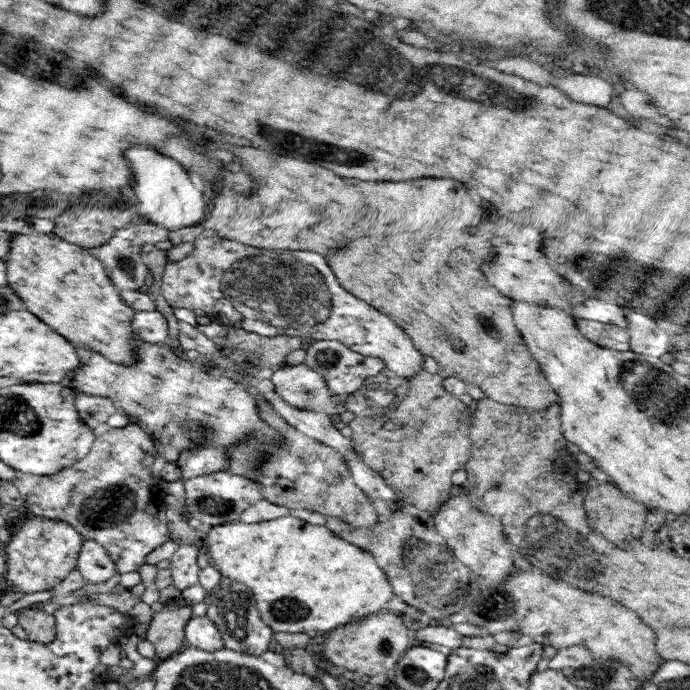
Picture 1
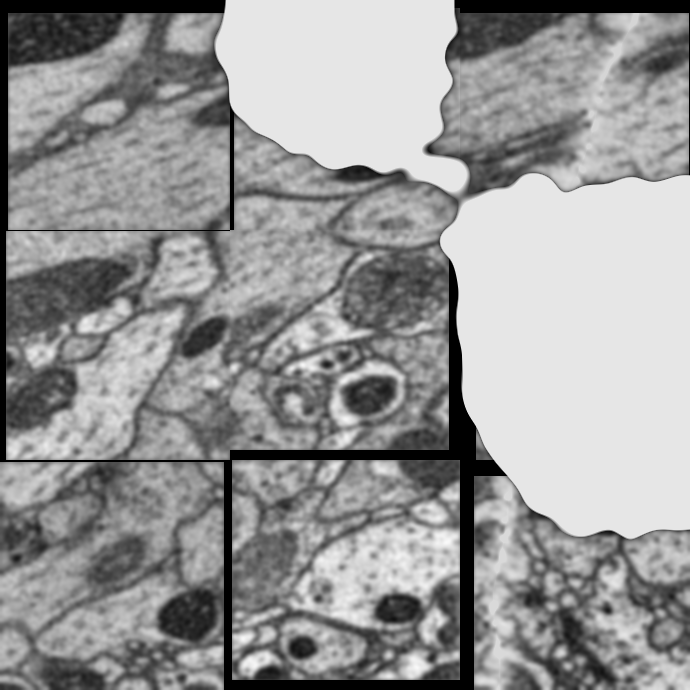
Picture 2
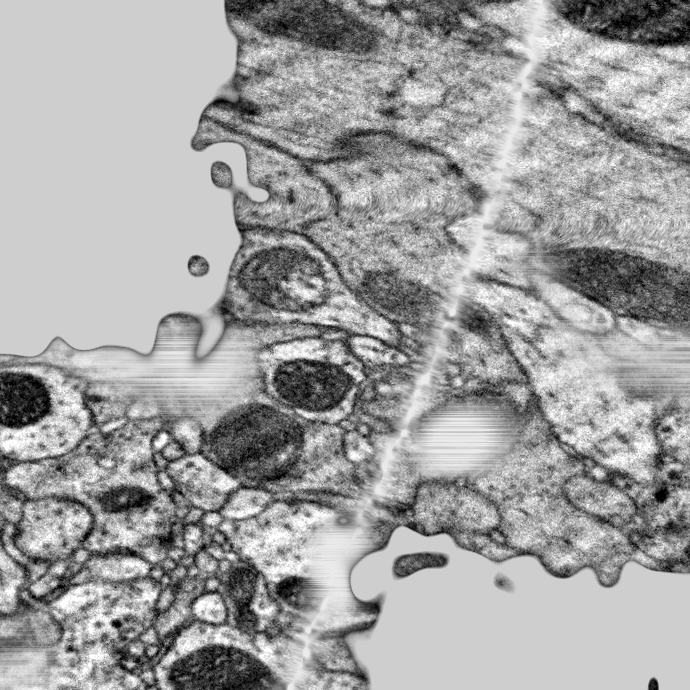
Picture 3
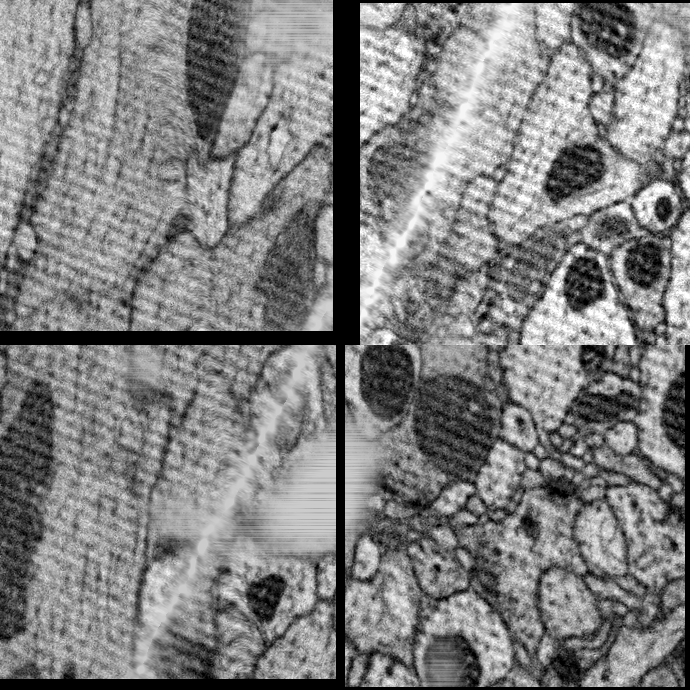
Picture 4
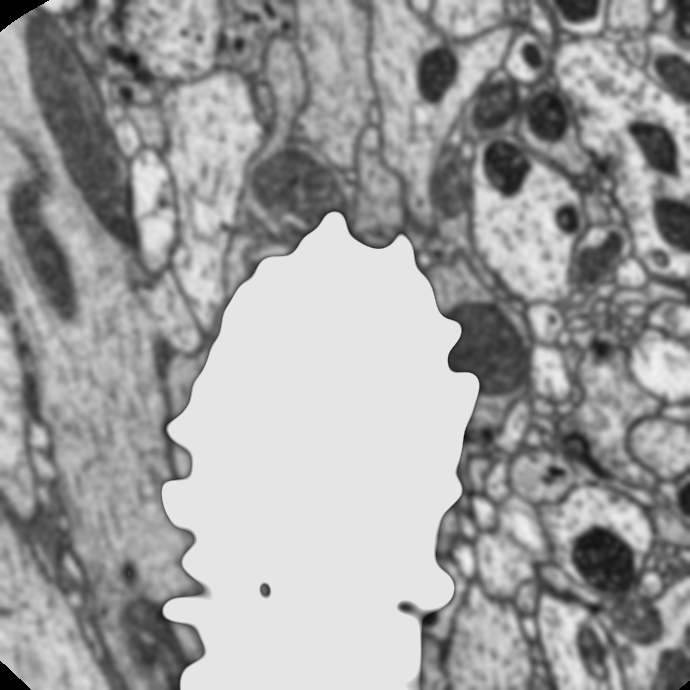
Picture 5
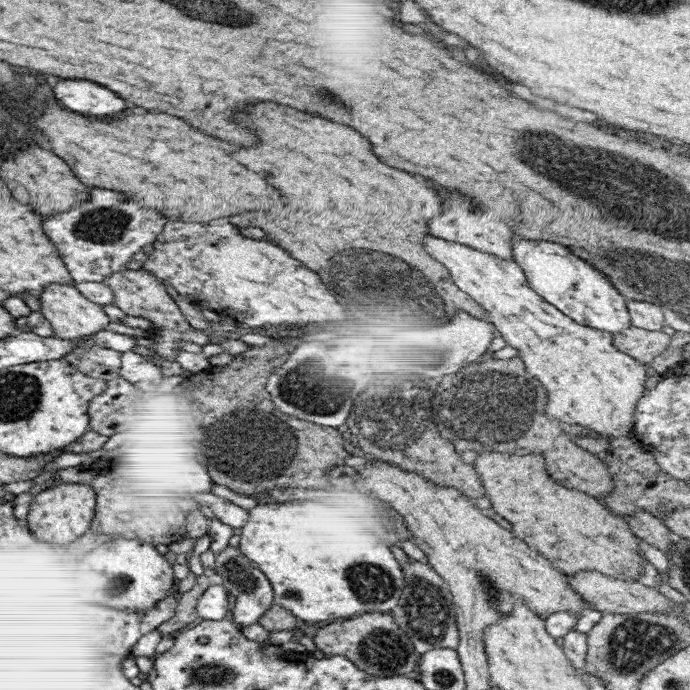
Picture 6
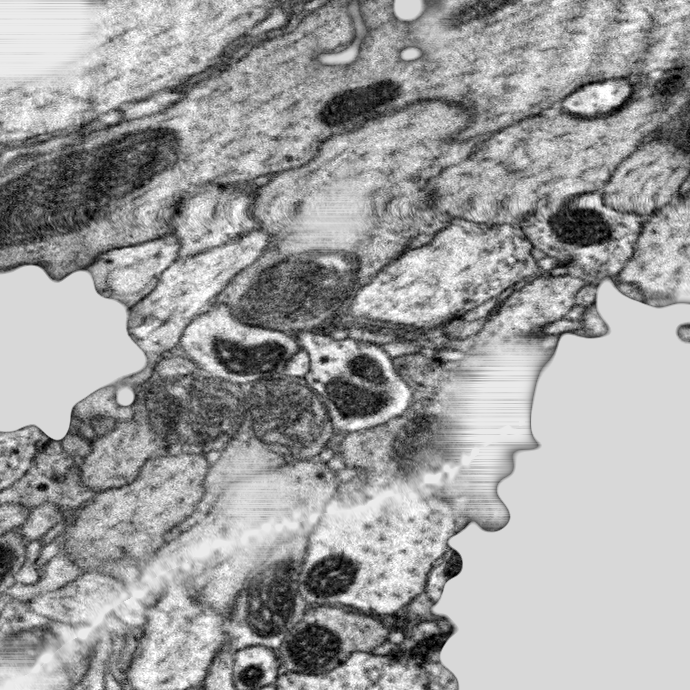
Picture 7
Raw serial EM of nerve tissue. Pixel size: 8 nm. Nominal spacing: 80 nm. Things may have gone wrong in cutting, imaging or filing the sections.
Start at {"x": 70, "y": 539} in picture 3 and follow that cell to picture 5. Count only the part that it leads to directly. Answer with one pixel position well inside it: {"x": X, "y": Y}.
{"x": 665, "y": 446}

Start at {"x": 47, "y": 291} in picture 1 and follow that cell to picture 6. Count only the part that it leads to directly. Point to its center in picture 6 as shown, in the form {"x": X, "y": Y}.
{"x": 1, "y": 241}

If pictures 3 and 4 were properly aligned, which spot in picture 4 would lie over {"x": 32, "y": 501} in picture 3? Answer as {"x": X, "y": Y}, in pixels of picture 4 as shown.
{"x": 553, "y": 632}

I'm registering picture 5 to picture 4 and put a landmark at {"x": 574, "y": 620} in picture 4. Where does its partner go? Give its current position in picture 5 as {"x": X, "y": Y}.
{"x": 686, "y": 454}

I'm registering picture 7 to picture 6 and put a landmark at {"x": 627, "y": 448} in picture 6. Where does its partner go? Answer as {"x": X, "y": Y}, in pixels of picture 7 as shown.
{"x": 53, "y": 453}

